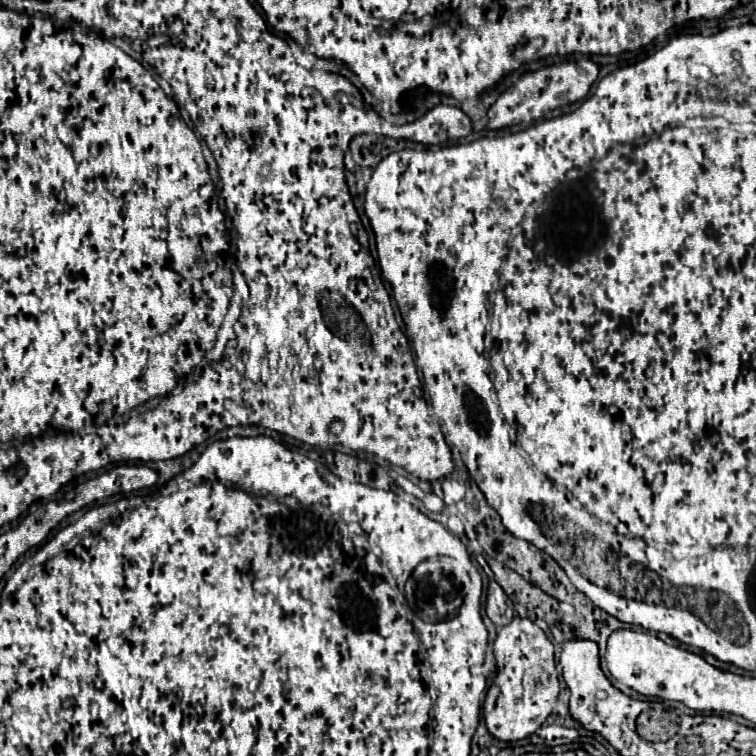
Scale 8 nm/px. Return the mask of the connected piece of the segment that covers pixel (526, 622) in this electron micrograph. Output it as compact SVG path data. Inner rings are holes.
M489 581L491 589L487 589L487 603L485 603L485 613L489 617L489 621L499 627L497 629L497 637L491 643L493 647L493 655L497 661L497 677L493 681L493 685L487 691L485 703L483 703L483 717L485 717L485 725L487 731L499 739L499 741L519 741L525 739L527 735L535 733L535 729L539 725L543 725L547 721L547 717L553 711L553 705L557 701L559 695L559 679L557 679L557 669L555 669L555 645L545 637L545 633L531 621L525 617L513 617L513 601L507 597L507 593L501 589L501 585L497 581Z

